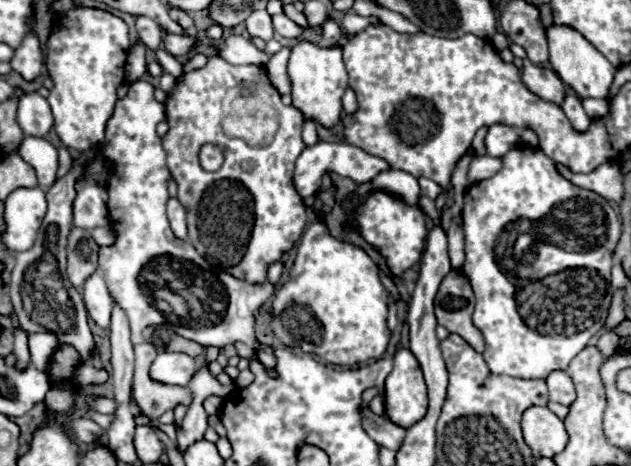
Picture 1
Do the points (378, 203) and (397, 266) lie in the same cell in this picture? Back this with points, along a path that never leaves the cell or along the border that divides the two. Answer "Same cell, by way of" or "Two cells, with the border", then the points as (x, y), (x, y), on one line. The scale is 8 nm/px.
Same cell, by way of (391, 229), (394, 242), (403, 254)

